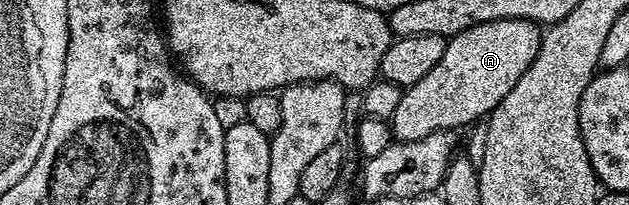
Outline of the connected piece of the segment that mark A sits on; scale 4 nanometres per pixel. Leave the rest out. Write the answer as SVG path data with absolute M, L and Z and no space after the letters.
M528 19L490 21L451 36L442 61L422 81L403 88L398 109L394 109L390 120L393 136L402 143L422 141L430 133L455 132L456 127L491 115L502 97L518 85L518 77L530 69L541 38L541 28Z

